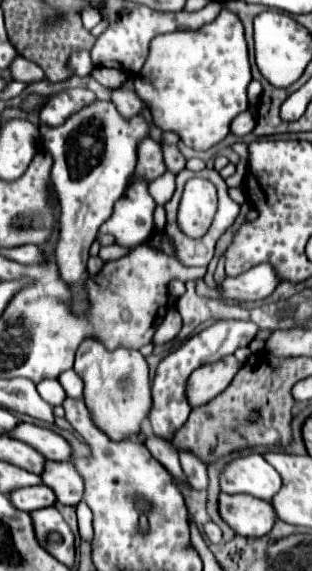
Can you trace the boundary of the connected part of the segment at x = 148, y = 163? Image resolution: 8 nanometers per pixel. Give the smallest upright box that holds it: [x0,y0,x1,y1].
[135,139,167,179]

